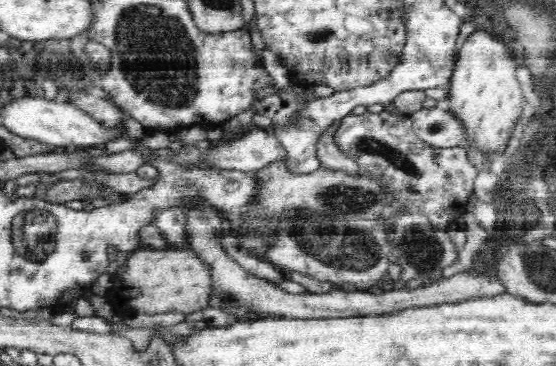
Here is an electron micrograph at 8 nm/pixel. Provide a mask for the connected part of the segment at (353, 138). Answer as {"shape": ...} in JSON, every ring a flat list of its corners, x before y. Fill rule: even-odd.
{"shape":[[387,110,378,114,369,111,362,115,350,114,341,119,341,124,342,147,340,150,353,159,364,173,381,179,395,200,406,208,419,211,435,228,446,230,450,226,458,226,456,222,467,212,468,197,474,194,474,183,478,175,478,171,466,156,466,150,462,147,435,148,426,144,417,136,411,119,398,119]]}

